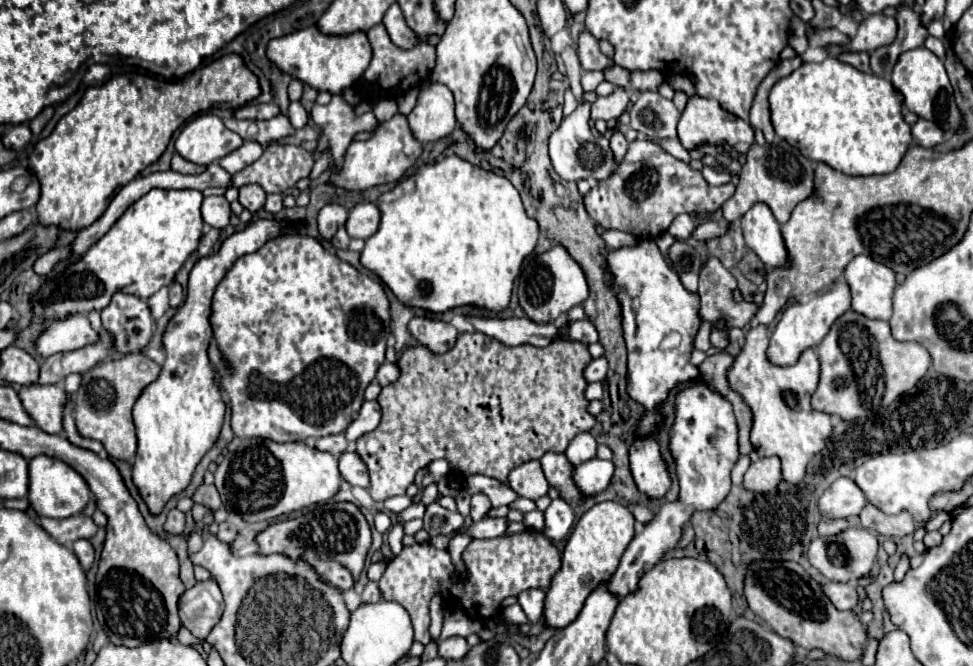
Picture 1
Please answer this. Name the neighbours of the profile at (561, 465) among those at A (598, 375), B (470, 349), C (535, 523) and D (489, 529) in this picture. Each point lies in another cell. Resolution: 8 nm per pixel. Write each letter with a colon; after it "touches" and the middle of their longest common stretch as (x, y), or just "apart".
A: apart
B: touches (552, 452)
C: apart
D: apart

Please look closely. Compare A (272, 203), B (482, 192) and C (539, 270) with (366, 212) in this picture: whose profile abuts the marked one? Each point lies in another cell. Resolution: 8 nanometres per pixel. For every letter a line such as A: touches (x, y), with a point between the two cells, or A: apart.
A: apart
B: touches (379, 222)
C: apart

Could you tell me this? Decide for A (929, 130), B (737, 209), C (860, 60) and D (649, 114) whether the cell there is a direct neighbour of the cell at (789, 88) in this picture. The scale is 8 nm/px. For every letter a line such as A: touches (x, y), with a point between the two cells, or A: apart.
A: touches (911, 134)
B: touches (796, 148)
C: touches (851, 65)
D: apart

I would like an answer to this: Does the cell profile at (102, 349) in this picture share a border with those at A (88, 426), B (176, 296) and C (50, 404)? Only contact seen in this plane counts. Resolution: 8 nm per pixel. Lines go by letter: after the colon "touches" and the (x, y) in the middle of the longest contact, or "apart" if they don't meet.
A: touches (93, 366)
B: apart
C: touches (49, 384)

